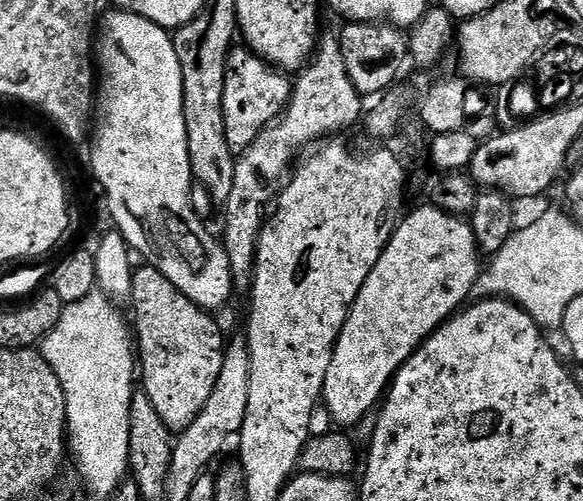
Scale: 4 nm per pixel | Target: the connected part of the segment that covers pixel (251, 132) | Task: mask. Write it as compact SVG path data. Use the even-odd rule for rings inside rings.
M233 48L225 61L225 87L223 88L223 128L227 148L240 156L259 136L259 132L281 117L293 96L294 83L268 62L257 57L248 48Z

